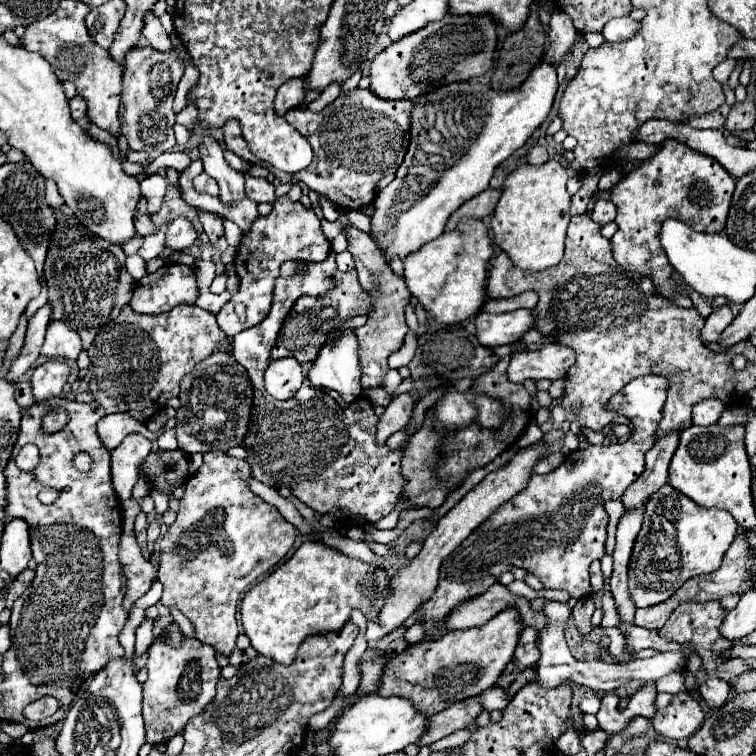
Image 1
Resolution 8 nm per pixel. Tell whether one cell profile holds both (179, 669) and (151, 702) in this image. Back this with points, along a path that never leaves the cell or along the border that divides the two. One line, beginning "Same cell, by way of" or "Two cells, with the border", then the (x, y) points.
Same cell, by way of (159, 683)

